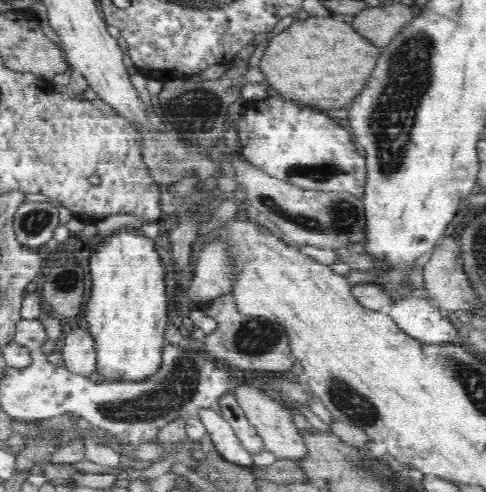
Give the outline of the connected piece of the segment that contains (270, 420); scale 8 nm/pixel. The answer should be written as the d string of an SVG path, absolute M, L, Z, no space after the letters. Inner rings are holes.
M239 386L235 396L247 420L256 428L265 449L272 453L277 460L302 460L308 455L307 444L304 443L301 432L293 422L294 412L280 406L276 400L265 397L260 390L254 387Z

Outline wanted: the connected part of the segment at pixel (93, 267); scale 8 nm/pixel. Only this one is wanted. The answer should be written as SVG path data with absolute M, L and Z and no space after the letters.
M138 228L120 229L112 236L101 238L89 258L91 292L85 310L87 330L95 342L97 354L96 378L107 382L134 383L151 380L162 366L166 342L165 267L156 253L155 241L142 235Z

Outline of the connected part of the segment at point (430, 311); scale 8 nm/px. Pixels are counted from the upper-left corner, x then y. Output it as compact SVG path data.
M411 296L393 302L389 315L410 337L426 344L457 342L458 334L446 313L430 299Z

